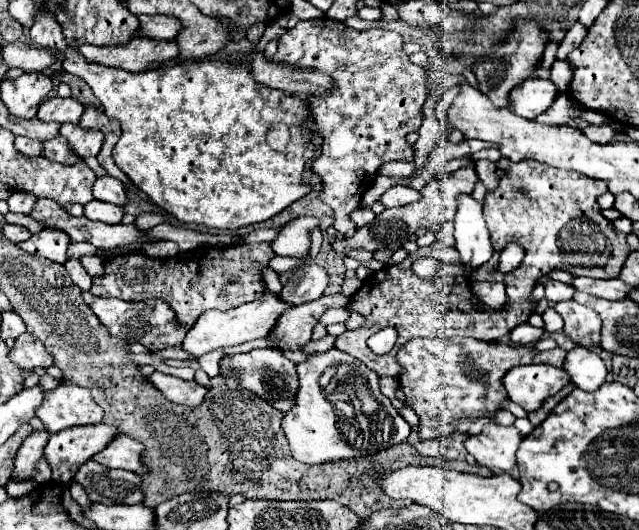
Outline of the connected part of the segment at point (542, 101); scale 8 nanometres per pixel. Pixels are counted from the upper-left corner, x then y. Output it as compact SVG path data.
M532 77L512 91L510 111L524 119L534 119L542 115L554 103L556 97L558 97L558 87L552 81Z

